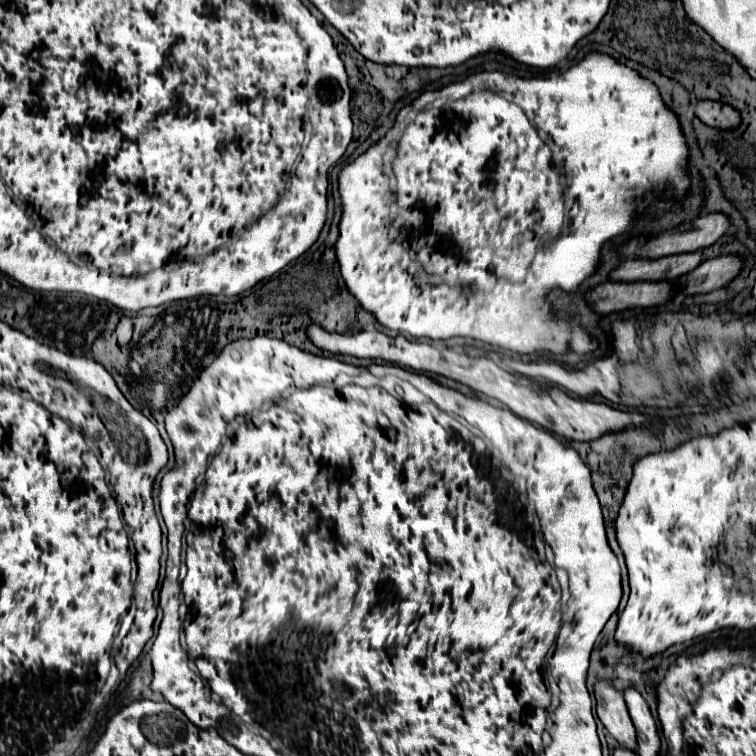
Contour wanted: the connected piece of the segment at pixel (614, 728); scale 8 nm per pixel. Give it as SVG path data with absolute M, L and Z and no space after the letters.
M598 680L594 684L594 696L596 696L596 714L600 722L608 728L608 732L614 736L618 744L636 750L636 732L622 694L608 680Z

